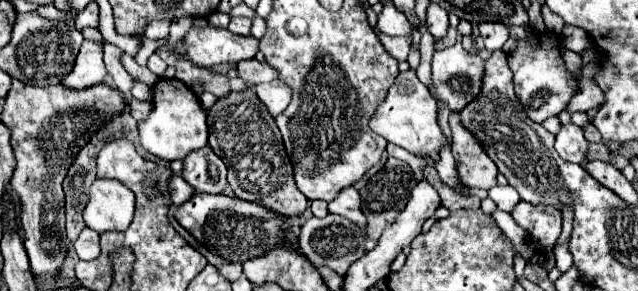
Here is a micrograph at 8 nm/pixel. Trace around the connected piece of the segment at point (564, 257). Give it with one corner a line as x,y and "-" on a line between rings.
568,240
566,242
562,242
562,244
558,244
558,246
554,246
554,256
556,256
556,266
560,268
560,272
564,274
570,266
572,266
572,254
570,254
570,248
568,248

